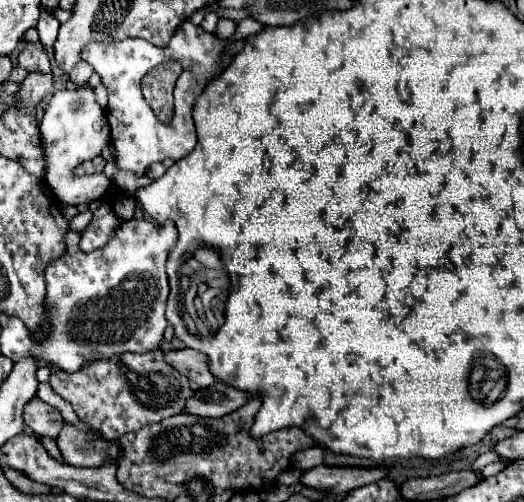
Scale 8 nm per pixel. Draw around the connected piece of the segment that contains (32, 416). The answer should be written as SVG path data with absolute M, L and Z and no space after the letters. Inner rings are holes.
M38 397L30 399L24 407L24 423L40 437L50 437L50 439L56 439L58 433L62 431L62 425L64 425L64 419L62 415L46 405L44 401L40 401Z

